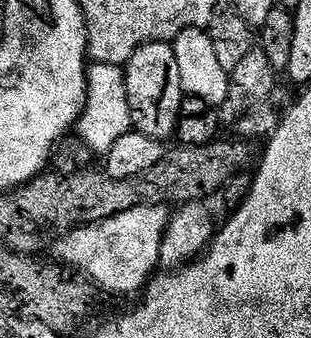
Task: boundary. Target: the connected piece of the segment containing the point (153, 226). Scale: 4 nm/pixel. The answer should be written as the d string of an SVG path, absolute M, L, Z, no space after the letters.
M139 206L130 208L118 216L110 216L95 226L80 226L79 229L61 238L58 243L59 261L79 272L93 286L112 294L132 294L143 291L160 266L160 241L168 231L169 211L162 206Z

